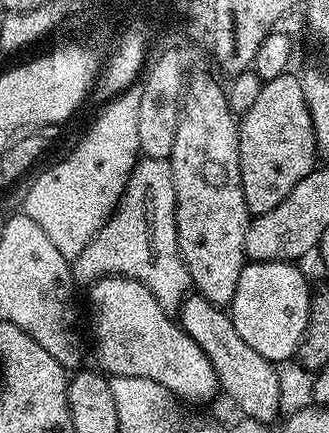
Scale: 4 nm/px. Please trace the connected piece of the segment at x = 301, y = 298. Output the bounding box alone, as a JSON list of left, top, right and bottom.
[228,260,312,362]

